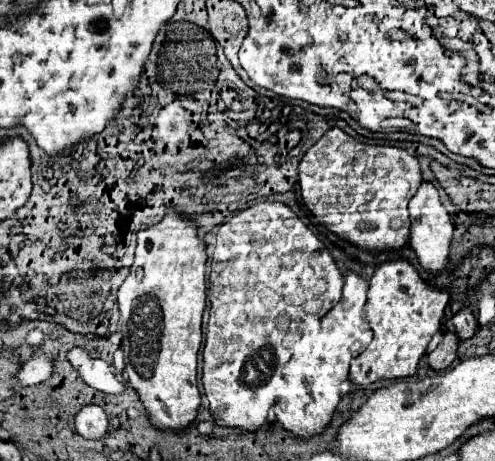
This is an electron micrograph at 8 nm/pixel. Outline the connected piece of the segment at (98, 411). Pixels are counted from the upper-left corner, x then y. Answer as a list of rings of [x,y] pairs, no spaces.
[[[86,405],[82,407],[76,417],[76,431],[84,437],[84,439],[100,439],[106,435],[108,431],[108,421],[106,421],[106,413],[102,407],[98,405]]]

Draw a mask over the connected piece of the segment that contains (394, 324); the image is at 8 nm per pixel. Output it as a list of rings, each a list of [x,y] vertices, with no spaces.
[[[396,259],[380,265],[370,281],[368,301],[362,311],[364,321],[374,337],[370,345],[350,363],[348,379],[358,385],[358,389],[368,389],[372,383],[382,379],[414,375],[428,341],[442,325],[446,303],[448,293],[426,285],[408,261]]]

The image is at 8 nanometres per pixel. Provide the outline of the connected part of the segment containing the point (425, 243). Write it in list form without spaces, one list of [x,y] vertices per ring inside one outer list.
[[[422,183],[418,193],[410,199],[410,221],[412,221],[412,237],[410,237],[410,249],[416,253],[418,263],[432,275],[438,277],[446,271],[448,265],[448,253],[454,233],[454,221],[440,203],[440,195],[432,183]]]

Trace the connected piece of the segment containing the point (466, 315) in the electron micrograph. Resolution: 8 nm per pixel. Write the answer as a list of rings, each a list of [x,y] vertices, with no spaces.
[[[464,307],[460,309],[454,317],[452,317],[452,325],[454,325],[454,333],[460,341],[464,339],[470,339],[476,331],[476,319],[472,315],[472,309],[470,307]]]

